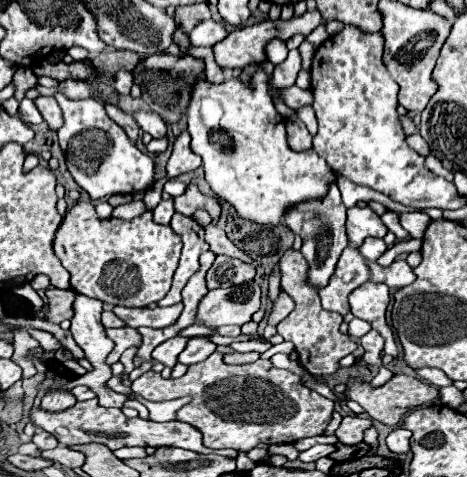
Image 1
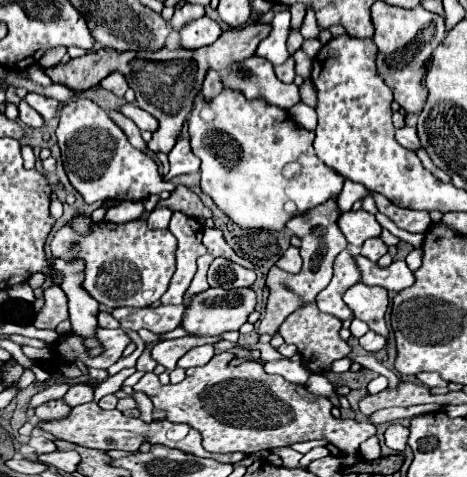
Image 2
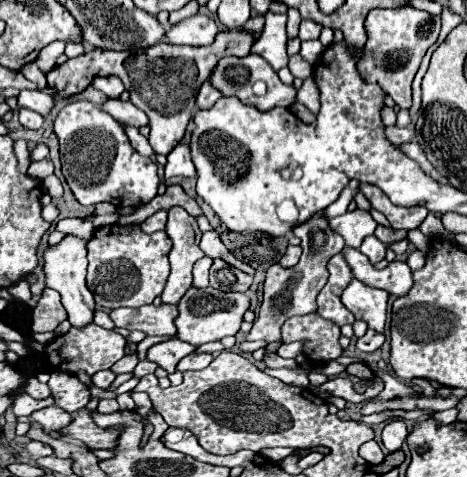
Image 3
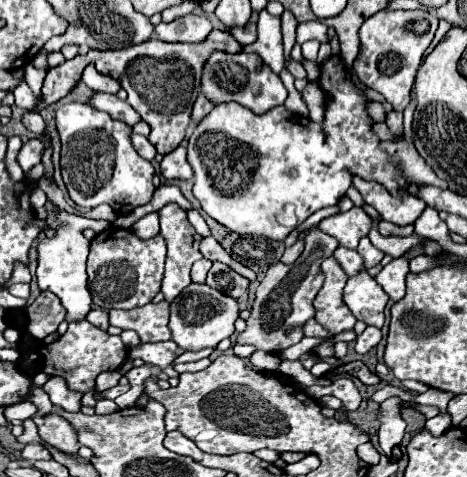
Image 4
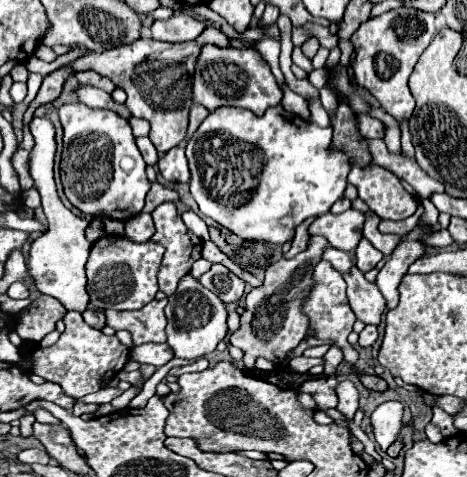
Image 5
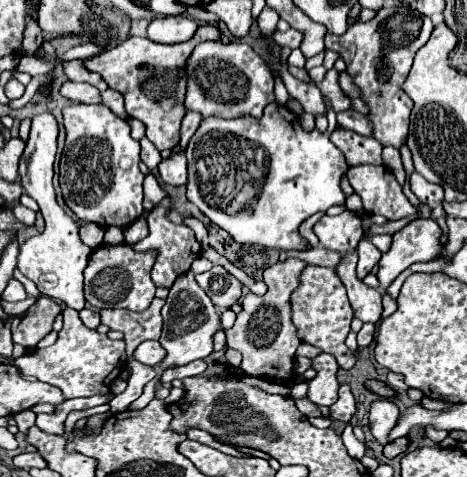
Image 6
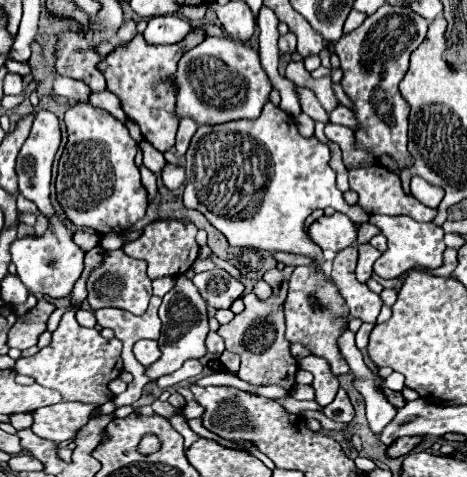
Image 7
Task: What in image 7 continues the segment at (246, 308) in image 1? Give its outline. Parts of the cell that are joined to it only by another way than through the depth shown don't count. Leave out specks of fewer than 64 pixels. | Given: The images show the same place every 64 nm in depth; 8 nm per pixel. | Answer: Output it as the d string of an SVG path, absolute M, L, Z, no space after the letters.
M178 276L176 278L174 288L162 300L162 306L160 306L158 314L160 314L160 320L162 320L162 334L158 338L158 344L162 348L162 356L160 356L160 360L156 360L146 370L146 374L152 380L158 380L158 376L164 376L164 374L172 374L186 360L206 356L206 352L208 352L206 350L206 336L210 332L210 326L208 326L208 304L200 296L198 288L194 286L194 282L188 276Z

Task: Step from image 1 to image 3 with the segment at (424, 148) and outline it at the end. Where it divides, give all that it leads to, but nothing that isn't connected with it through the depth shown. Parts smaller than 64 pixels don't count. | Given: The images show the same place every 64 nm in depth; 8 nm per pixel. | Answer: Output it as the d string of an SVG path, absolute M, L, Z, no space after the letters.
M388 126L386 128L386 136L388 140L392 140L396 146L410 142L414 138L414 130L412 128L398 128L398 126Z

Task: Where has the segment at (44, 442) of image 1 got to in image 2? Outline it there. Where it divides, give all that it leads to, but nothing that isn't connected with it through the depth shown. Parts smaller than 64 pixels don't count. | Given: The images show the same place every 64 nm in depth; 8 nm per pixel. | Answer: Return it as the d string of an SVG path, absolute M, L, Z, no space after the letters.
M34 434L34 436L30 438L30 446L36 450L36 454L44 454L44 452L56 450L54 440L52 440L50 436L46 436L46 434Z

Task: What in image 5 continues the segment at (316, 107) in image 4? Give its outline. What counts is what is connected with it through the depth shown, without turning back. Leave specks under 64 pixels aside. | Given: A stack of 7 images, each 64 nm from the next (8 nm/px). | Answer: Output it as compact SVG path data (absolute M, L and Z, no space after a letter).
M314 100L314 102L310 102L310 116L312 116L312 120L318 124L318 126L328 126L330 124L330 116L328 116L328 112L322 108L322 104L320 104L320 100Z

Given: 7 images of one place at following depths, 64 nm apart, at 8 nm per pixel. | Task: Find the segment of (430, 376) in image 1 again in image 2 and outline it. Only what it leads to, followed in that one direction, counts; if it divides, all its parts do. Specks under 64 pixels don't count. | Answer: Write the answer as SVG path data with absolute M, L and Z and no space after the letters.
M422 372L417 375L419 381L430 388L433 387L447 387L448 382L443 380L436 372Z

